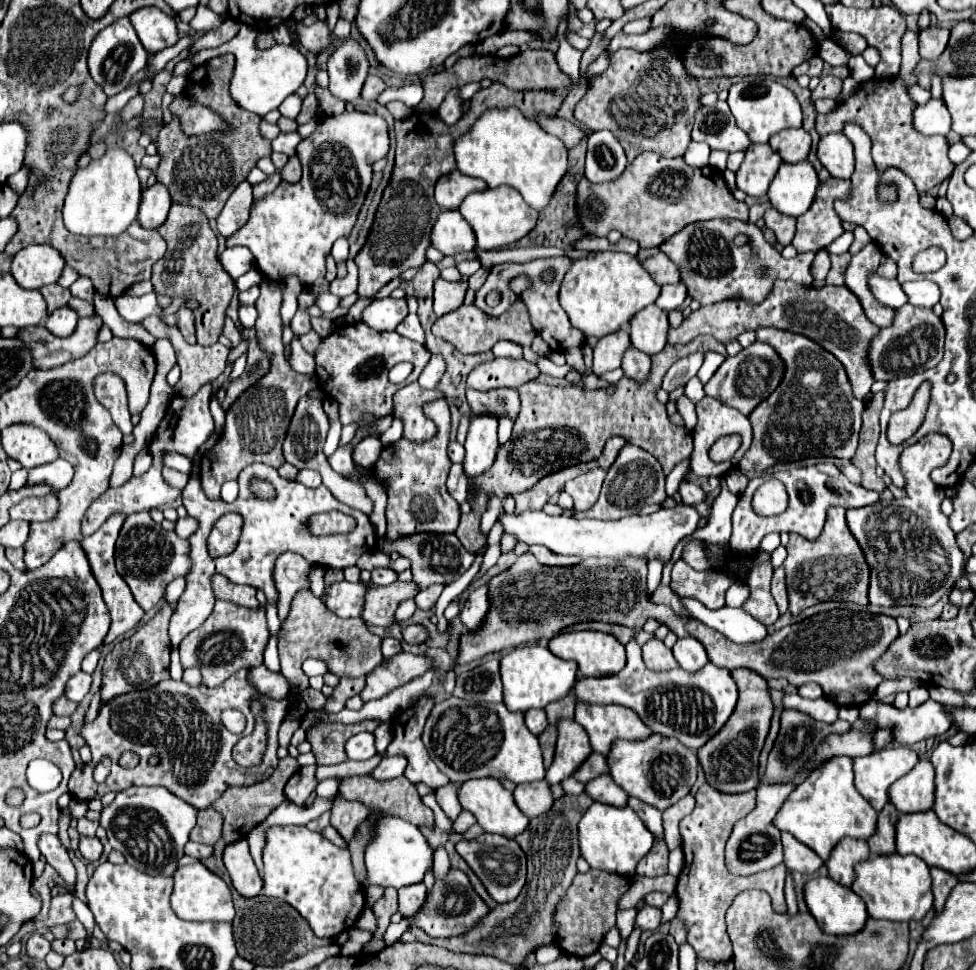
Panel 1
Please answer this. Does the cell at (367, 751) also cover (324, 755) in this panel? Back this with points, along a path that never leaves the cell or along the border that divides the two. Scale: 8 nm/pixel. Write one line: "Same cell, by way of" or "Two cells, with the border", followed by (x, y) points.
Two cells, with the border (349, 760), (349, 757), (346, 755), (345, 748), (348, 739), (364, 731), (368, 731), (369, 733), (374, 732)

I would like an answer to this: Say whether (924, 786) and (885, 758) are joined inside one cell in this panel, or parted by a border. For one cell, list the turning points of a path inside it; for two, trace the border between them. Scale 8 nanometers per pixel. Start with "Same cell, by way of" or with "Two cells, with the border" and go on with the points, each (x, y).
Two cells, with the border (891, 802), (891, 797), (889, 796), (891, 786), (904, 777), (906, 773), (911, 773), (922, 757)

